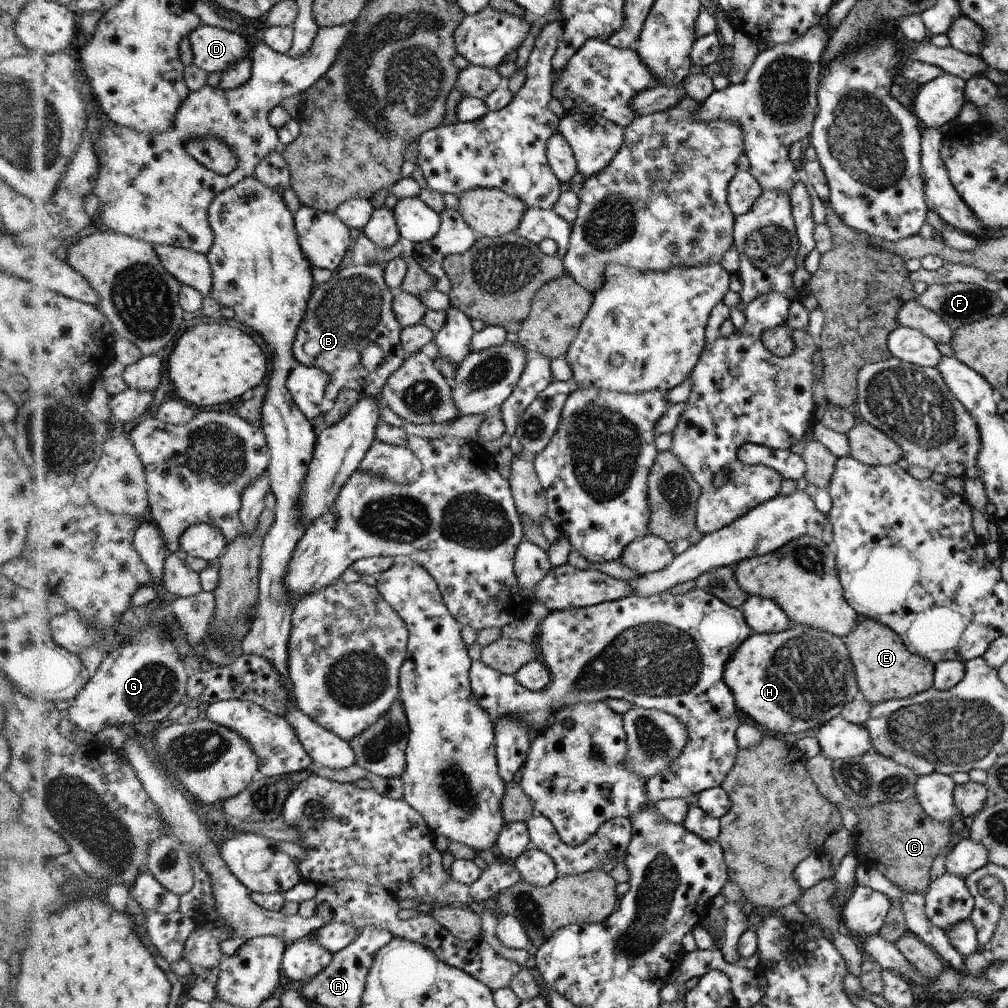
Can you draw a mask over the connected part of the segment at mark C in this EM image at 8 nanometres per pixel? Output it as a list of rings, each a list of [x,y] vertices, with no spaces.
[[[915,796],[903,801],[888,801],[869,807],[850,804],[850,808],[854,809],[859,818],[852,831],[853,852],[857,862],[877,870],[907,893],[919,893],[924,896],[930,882],[930,866],[936,854],[950,842],[952,822],[942,822],[931,817]]]

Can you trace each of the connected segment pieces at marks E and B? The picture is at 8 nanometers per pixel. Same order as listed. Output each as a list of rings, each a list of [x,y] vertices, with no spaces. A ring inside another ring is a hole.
[[[874,619],[861,620],[854,632],[850,631],[844,641],[854,663],[862,698],[871,705],[890,699],[905,699],[916,696],[933,687],[936,665],[933,661],[908,652],[904,641],[887,625]]]
[[[384,264],[352,265],[341,271],[334,271],[328,282],[319,284],[313,289],[305,318],[302,319],[294,339],[293,357],[303,365],[321,368],[331,376],[329,386],[325,388],[328,399],[335,401],[342,389],[352,389],[358,394],[369,397],[380,396],[382,387],[388,382],[390,376],[405,362],[405,349],[400,343],[404,328],[393,312],[395,291],[390,290],[389,285],[385,283],[384,272]],[[369,344],[377,344],[385,354],[384,361],[373,372],[364,369],[360,363],[360,351]]]

